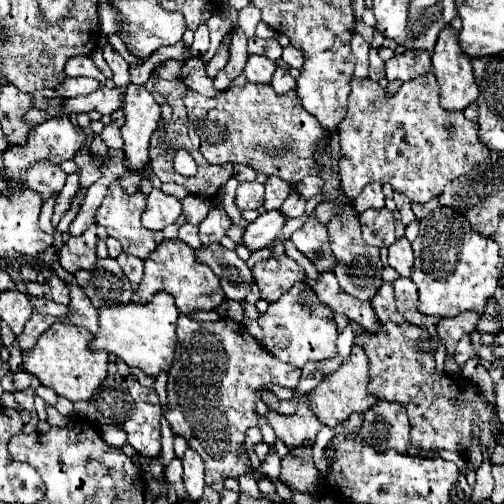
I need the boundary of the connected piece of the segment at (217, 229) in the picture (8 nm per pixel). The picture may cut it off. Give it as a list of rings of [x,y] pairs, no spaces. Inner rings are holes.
[[[214,207],[208,217],[204,219],[204,223],[200,223],[200,241],[204,245],[212,245],[218,243],[226,231],[232,227],[230,217],[226,215],[226,211],[222,207]]]

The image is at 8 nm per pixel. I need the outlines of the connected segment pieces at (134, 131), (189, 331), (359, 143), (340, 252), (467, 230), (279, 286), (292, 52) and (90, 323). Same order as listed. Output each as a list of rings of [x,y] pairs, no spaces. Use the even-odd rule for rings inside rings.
[[[130,83],[124,93],[124,153],[132,171],[142,171],[148,161],[148,147],[158,121],[162,119],[160,105],[142,85]]]
[[[188,315],[178,317],[178,341],[180,355],[174,357],[174,365],[168,373],[168,413],[166,419],[176,435],[182,435],[188,445],[200,453],[206,467],[206,485],[216,491],[224,489],[222,477],[240,477],[250,469],[246,455],[238,455],[238,447],[244,441],[248,427],[256,425],[254,391],[264,385],[280,385],[286,389],[296,389],[300,379],[300,369],[278,361],[274,355],[266,353],[262,345],[246,331],[242,323],[230,319],[220,319],[216,323],[196,321]]]
[[[432,71],[426,73],[426,75],[420,75],[420,77],[412,79],[412,81],[402,83],[402,87],[400,87],[394,95],[388,95],[386,89],[382,89],[380,83],[378,83],[378,81],[372,81],[372,79],[356,79],[356,77],[352,77],[352,79],[350,79],[350,87],[352,87],[352,91],[350,91],[348,107],[346,107],[346,117],[344,117],[344,119],[340,121],[340,125],[338,125],[338,131],[340,131],[340,147],[342,147],[340,179],[342,179],[342,191],[344,191],[346,197],[356,199],[368,183],[380,181],[380,183],[390,183],[394,191],[406,195],[412,203],[426,203],[426,201],[430,201],[430,199],[434,199],[434,197],[440,197],[442,191],[444,191],[444,187],[446,187],[448,183],[452,183],[456,177],[474,171],[480,163],[484,163],[484,161],[490,157],[490,151],[484,149],[484,145],[478,141],[478,125],[472,123],[472,121],[468,121],[462,111],[446,111],[446,109],[442,109],[442,105],[440,105],[440,85],[438,85],[436,75],[434,75]]]
[[[350,205],[344,207],[342,213],[338,213],[330,223],[328,223],[328,235],[330,235],[330,247],[338,259],[338,265],[334,269],[334,275],[338,277],[340,287],[350,293],[356,299],[372,299],[374,293],[380,289],[382,285],[382,261],[380,261],[380,253],[376,247],[370,247],[364,243],[362,233],[358,229],[358,219],[352,213]]]
[[[440,207],[432,211],[426,219],[420,221],[420,233],[412,243],[414,249],[414,267],[410,279],[418,287],[418,311],[426,315],[442,315],[442,317],[456,317],[462,311],[478,311],[484,313],[486,301],[494,295],[498,287],[498,245],[490,237],[482,237],[478,231],[472,229],[468,219],[450,209],[450,207]]]
[[[286,255],[268,257],[260,263],[256,263],[252,273],[254,273],[256,285],[260,287],[260,297],[270,303],[276,301],[294,283],[306,279],[304,269],[296,261],[288,259]]]
[[[292,45],[284,47],[282,59],[284,59],[290,67],[296,67],[296,69],[300,69],[300,67],[304,65],[304,57],[302,57],[302,53],[300,53],[296,47],[292,47]]]
[[[67,283],[72,289],[72,317],[68,317],[68,323],[88,327],[92,333],[98,331],[98,311],[92,307],[88,297],[84,297],[82,289],[74,284]]]

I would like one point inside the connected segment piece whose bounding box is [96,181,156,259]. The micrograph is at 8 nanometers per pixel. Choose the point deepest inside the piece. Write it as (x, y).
(120, 212)

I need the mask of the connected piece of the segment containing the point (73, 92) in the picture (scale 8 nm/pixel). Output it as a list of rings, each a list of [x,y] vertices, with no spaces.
[[[66,77],[60,85],[58,85],[58,93],[60,97],[78,97],[78,95],[90,95],[96,89],[100,89],[100,83],[92,77]]]

